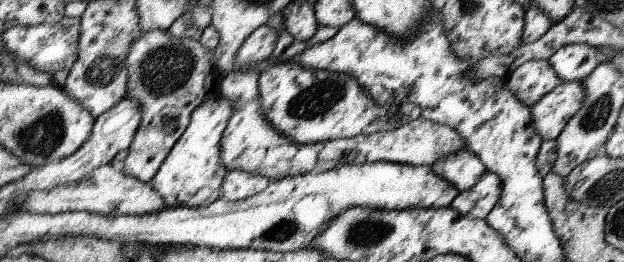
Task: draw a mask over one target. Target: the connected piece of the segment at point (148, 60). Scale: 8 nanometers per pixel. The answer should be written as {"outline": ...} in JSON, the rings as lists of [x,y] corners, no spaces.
{"outline":[[[161,29],[142,31],[139,39],[131,45],[131,49],[127,51],[127,73],[129,77],[127,77],[125,97],[137,99],[137,103],[141,105],[141,121],[129,145],[129,153],[125,161],[118,166],[123,175],[150,183],[175,143],[185,133],[191,121],[191,113],[199,105],[203,105],[207,99],[220,95],[221,80],[224,76],[219,74],[215,67],[213,50],[206,49],[197,39],[173,37],[169,35],[168,30],[162,31]]]}

